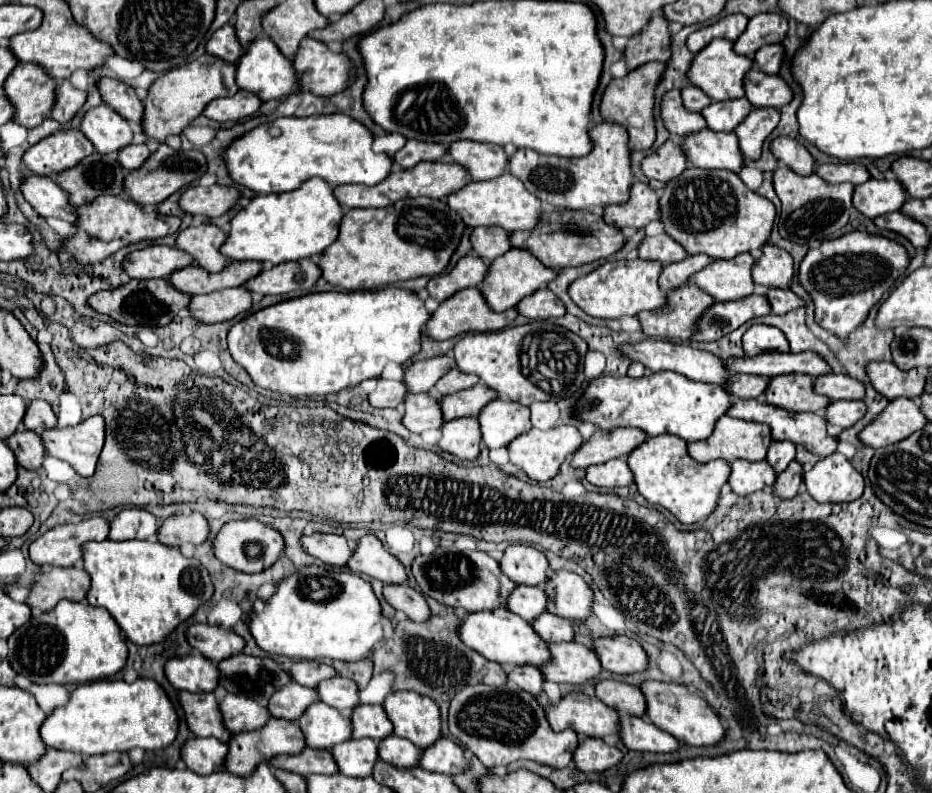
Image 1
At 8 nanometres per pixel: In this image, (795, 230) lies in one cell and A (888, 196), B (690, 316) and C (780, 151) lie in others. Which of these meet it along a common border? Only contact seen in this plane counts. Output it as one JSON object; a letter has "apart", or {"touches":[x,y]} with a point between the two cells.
{"A":{"touches":[852,197]},"B":"apart","C":{"touches":[794,170]}}

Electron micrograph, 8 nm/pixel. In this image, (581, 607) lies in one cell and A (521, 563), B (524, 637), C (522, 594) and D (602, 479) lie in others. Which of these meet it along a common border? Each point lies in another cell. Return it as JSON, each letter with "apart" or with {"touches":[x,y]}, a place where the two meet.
{"A":{"touches":[547,578]},"B":"apart","C":{"touches":[546,596]},"D":"apart"}

